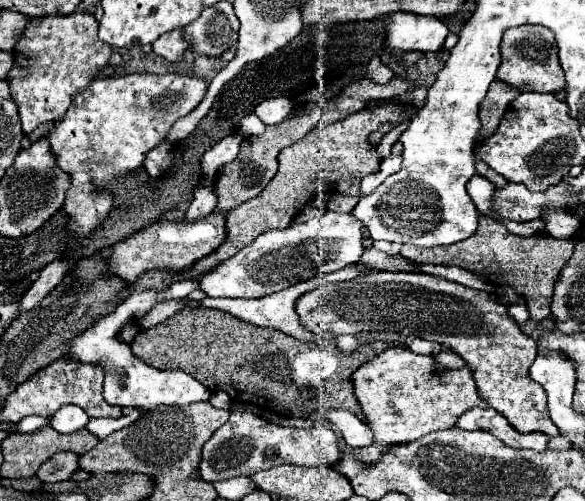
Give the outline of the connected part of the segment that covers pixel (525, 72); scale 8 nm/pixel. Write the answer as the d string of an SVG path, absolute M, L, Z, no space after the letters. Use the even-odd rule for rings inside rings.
M517 26L509 28L501 40L501 66L497 78L509 82L519 92L557 92L565 88L565 74L559 66L555 36L545 26Z

